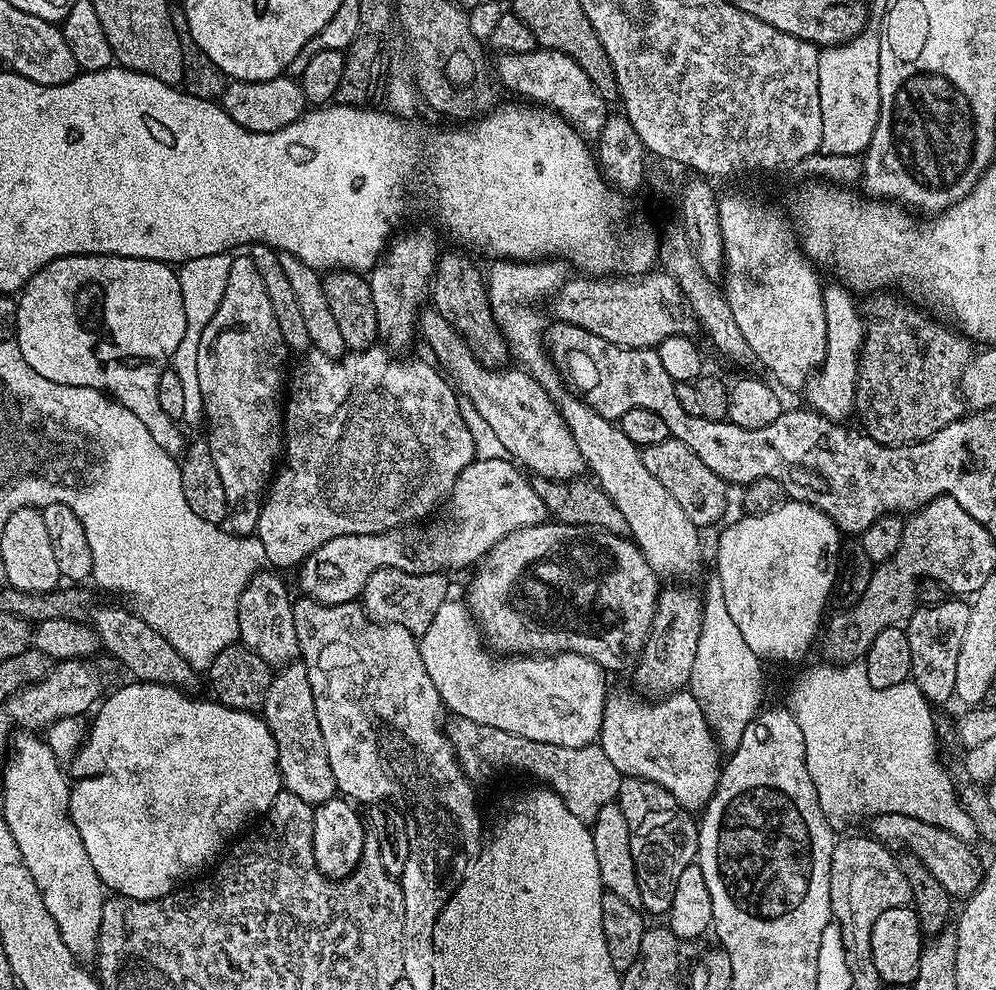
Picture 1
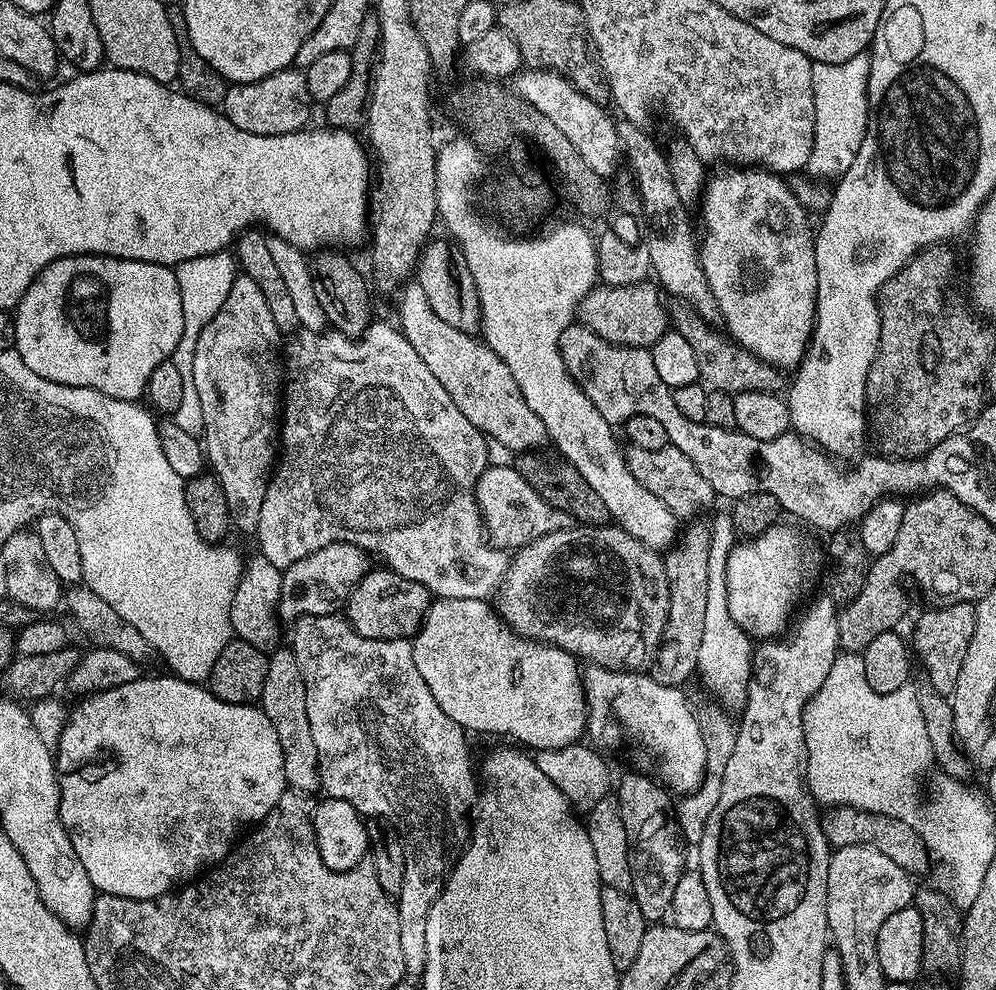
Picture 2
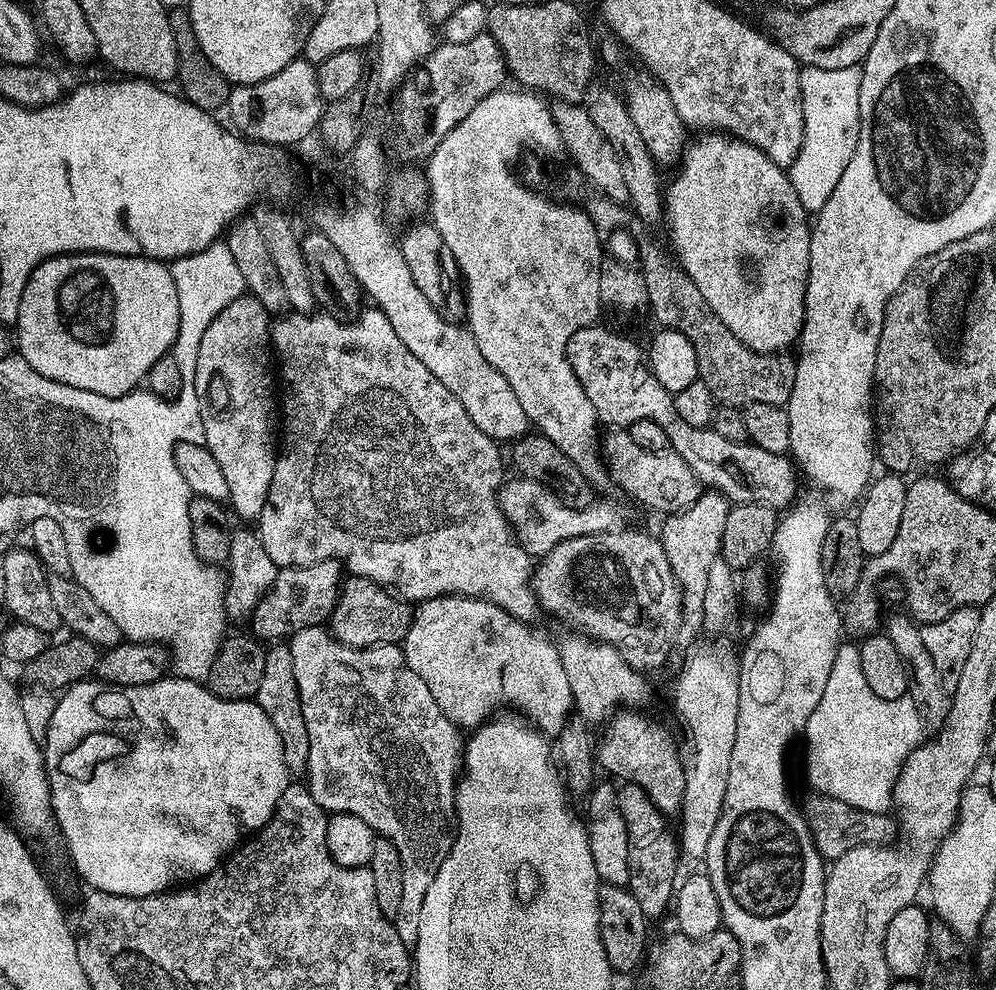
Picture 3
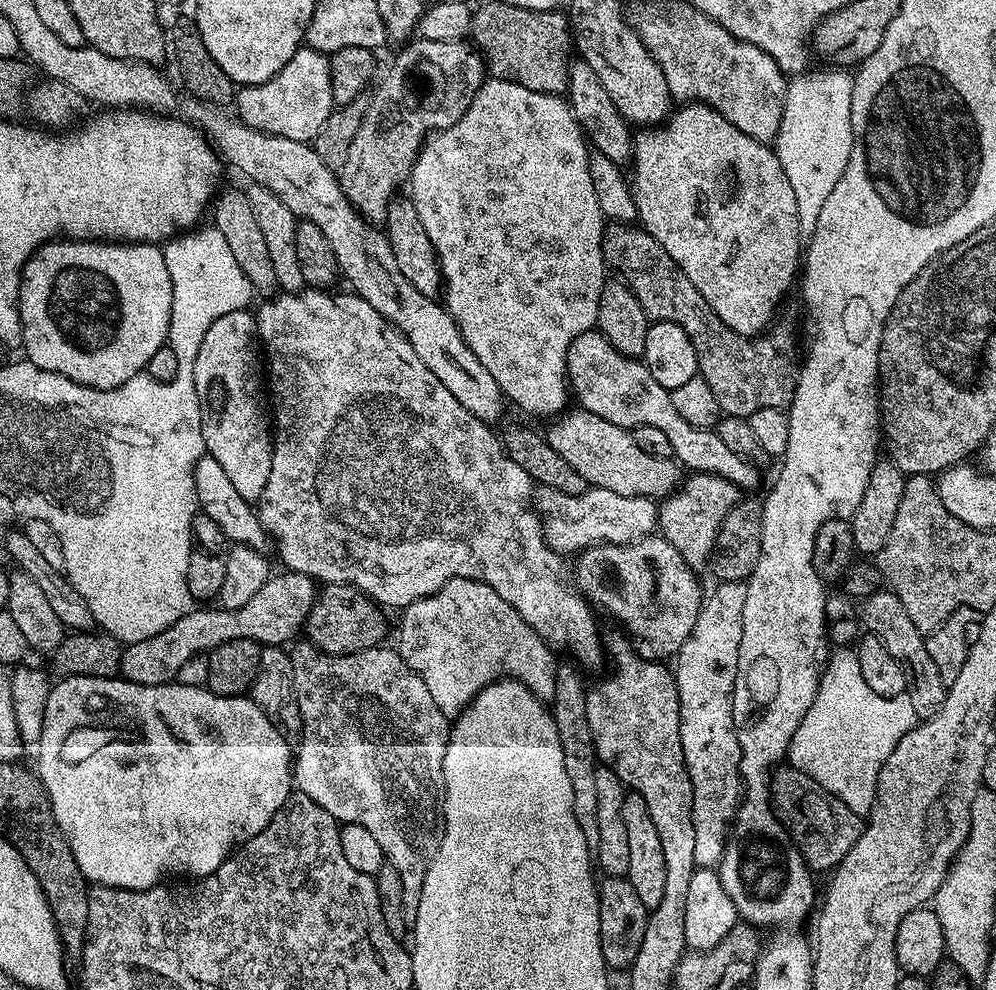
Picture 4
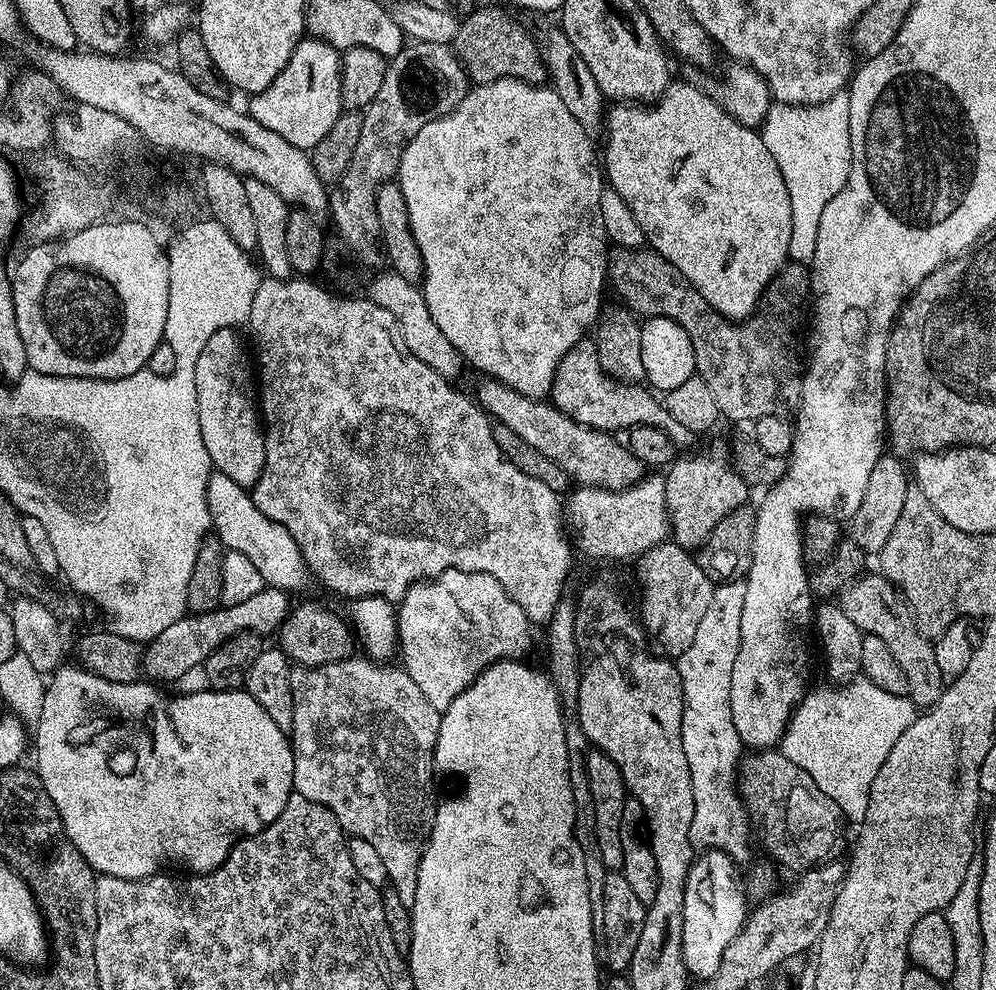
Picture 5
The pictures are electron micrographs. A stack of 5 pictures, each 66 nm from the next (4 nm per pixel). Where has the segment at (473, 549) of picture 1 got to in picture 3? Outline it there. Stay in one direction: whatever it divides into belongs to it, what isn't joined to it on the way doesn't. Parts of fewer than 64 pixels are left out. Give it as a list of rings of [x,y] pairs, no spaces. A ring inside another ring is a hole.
[[[523,478],[509,479],[501,487],[498,495],[500,497],[500,508],[505,518],[511,524],[513,532],[516,533],[520,545],[527,550],[529,556],[539,558],[554,550],[558,542],[578,538],[586,534],[598,534],[599,532],[615,532],[621,527],[624,516],[616,504],[608,500],[597,499],[585,508],[571,508],[564,504],[556,496],[551,488]],[[319,560],[310,566],[279,569],[270,590],[252,612],[251,635],[261,642],[284,642],[298,630],[315,624],[323,625],[331,617],[340,597],[340,572],[342,565],[338,560]]]

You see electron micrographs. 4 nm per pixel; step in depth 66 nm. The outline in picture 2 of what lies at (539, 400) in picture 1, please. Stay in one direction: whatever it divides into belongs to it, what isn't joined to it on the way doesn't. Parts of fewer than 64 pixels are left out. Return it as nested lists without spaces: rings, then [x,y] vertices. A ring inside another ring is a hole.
[[[418,283],[403,285],[400,294],[398,327],[410,346],[414,346],[418,358],[426,362],[430,374],[434,374],[434,378],[442,382],[446,394],[454,398],[454,406],[474,422],[479,432],[509,447],[514,453],[539,449],[540,443],[549,439],[548,431],[542,424],[542,418],[538,418],[538,414],[534,414],[526,404],[518,382],[514,382],[514,374],[510,374],[510,366],[506,366],[506,362],[502,362],[502,358],[498,358],[483,339],[442,322],[430,308]]]

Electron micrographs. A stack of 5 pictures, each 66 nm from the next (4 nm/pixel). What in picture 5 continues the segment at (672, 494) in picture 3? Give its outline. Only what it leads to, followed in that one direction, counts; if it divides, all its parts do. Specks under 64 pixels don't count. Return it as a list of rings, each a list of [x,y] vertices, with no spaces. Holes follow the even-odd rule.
[[[491,378],[481,379],[474,391],[474,399],[483,412],[487,412],[495,423],[510,426],[524,442],[534,446],[538,454],[550,458],[550,462],[562,467],[573,481],[583,487],[624,489],[643,477],[644,465],[634,458],[627,443],[620,444],[611,432],[591,428],[574,422],[565,412],[558,410],[547,399],[535,400],[515,392],[510,386]]]

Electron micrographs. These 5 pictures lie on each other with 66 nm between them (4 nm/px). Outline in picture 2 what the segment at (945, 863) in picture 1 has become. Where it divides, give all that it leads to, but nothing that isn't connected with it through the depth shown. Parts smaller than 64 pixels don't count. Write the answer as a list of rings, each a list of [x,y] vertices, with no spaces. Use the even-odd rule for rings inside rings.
[[[832,806],[825,812],[828,813],[825,816],[823,813],[820,823],[823,826],[829,845],[833,849],[842,850],[846,846],[854,846],[855,844],[870,846],[874,850],[886,854],[886,858],[905,873],[913,874],[912,872],[927,870],[930,849],[916,831],[910,826],[906,826],[906,822],[902,822],[898,818],[890,818],[890,814],[852,807]]]

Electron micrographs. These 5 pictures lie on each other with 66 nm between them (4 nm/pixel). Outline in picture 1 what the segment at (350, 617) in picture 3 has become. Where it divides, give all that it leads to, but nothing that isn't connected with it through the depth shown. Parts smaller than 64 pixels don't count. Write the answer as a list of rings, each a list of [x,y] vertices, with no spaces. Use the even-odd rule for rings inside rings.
[[[383,568],[370,574],[370,582],[366,582],[362,593],[362,607],[368,617],[378,624],[397,624],[417,638],[430,630],[430,622],[434,622],[434,614],[449,599],[448,584],[440,577],[439,571],[404,572],[401,568]]]

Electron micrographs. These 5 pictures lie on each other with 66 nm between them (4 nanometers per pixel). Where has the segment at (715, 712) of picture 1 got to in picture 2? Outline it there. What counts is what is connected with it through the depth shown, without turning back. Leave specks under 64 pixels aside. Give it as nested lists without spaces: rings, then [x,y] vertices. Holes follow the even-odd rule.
[[[730,518],[715,521],[710,544],[710,562],[706,566],[706,611],[705,628],[702,630],[701,649],[698,650],[697,673],[703,678],[714,697],[723,707],[741,709],[748,697],[749,674],[752,672],[754,644],[730,618],[730,602],[726,596],[726,558],[728,549],[738,542],[738,533]]]

